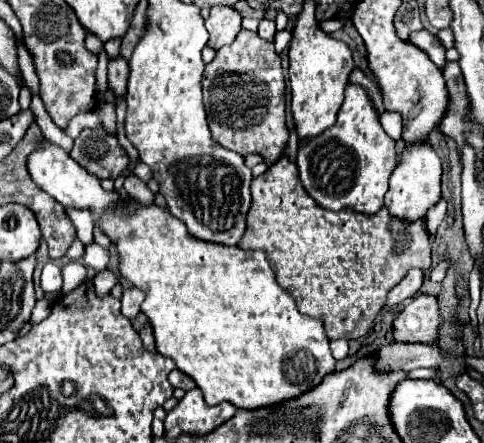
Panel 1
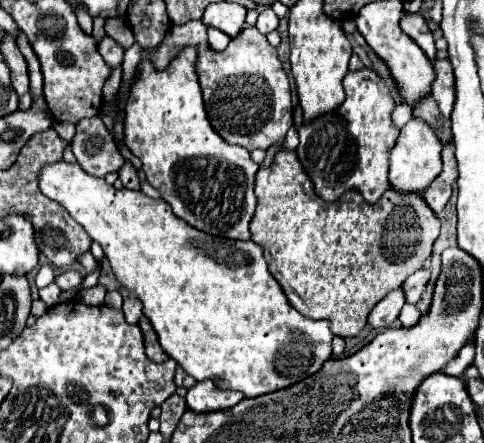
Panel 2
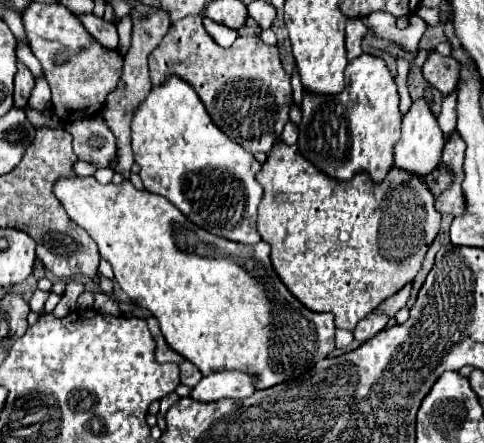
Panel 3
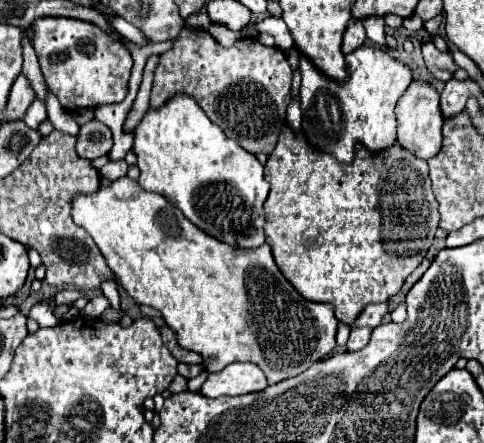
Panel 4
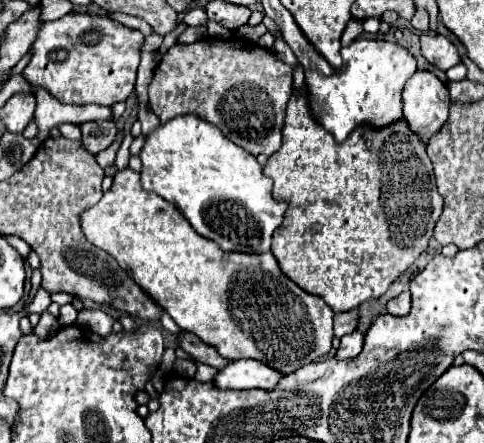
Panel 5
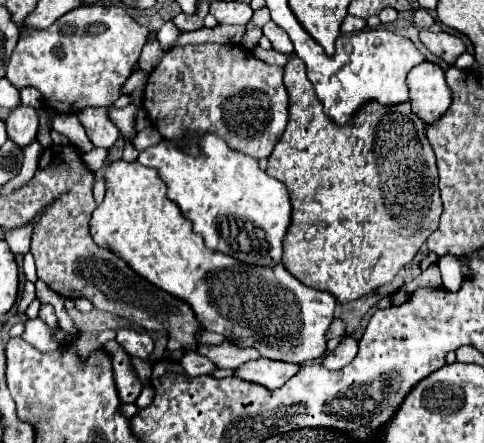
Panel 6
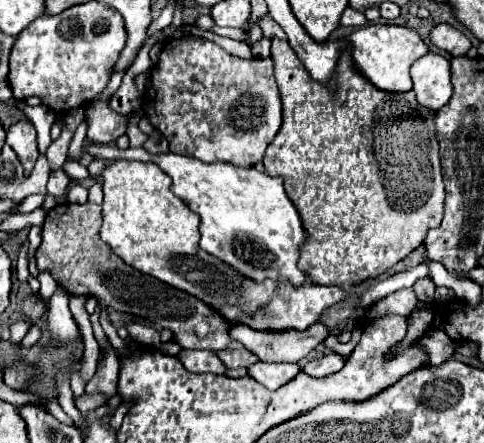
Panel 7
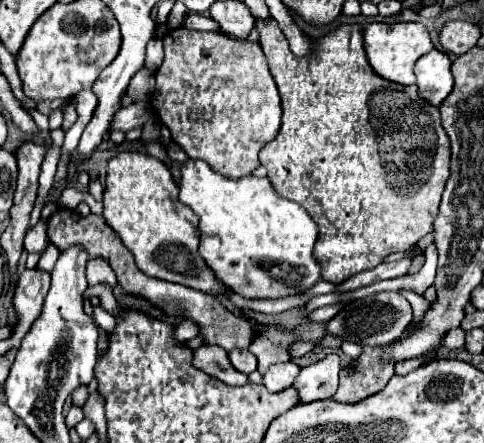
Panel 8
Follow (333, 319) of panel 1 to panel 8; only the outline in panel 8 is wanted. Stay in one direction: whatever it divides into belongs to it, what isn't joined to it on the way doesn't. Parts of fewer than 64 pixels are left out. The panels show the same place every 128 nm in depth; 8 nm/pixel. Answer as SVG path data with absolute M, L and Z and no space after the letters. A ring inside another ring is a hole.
M256 18L256 30L260 34L260 46L268 60L270 72L278 84L278 92L282 98L282 110L284 110L278 136L260 150L260 164L268 170L268 180L272 182L272 188L276 190L276 194L286 200L298 202L312 216L312 220L318 224L320 234L318 234L318 242L316 242L314 250L316 250L316 260L320 260L320 264L322 264L322 280L342 284L356 272L370 270L370 268L378 266L384 256L388 256L392 252L410 250L422 236L426 236L434 230L434 220L438 216L438 206L440 206L440 198L444 192L444 184L450 176L450 138L448 138L446 130L442 128L440 108L428 104L426 100L420 100L416 86L402 86L402 84L390 82L372 70L372 66L368 64L366 52L362 48L364 36L362 36L360 24L342 24L334 32L312 40L312 52L304 58L292 54L292 50L288 48L288 40L282 34L282 30L278 28L274 18L268 18L268 20Z

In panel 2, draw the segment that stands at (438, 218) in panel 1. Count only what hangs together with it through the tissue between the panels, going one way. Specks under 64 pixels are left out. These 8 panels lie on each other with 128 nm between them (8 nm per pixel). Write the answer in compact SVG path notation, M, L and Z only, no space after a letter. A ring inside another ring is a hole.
M450 142L450 144L444 144L444 150L442 150L442 172L434 178L434 182L430 182L430 188L422 192L426 204L436 214L450 200L456 180L458 180L458 168L456 168L456 158L454 158L454 142Z

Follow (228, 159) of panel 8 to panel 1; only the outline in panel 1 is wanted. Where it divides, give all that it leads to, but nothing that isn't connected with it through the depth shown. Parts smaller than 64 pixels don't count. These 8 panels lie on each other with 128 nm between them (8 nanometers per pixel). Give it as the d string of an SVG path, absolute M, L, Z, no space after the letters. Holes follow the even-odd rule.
M240 30L236 40L220 48L204 70L204 108L212 138L242 156L256 152L264 156L268 166L274 164L288 142L284 88L280 56L274 44L256 32Z

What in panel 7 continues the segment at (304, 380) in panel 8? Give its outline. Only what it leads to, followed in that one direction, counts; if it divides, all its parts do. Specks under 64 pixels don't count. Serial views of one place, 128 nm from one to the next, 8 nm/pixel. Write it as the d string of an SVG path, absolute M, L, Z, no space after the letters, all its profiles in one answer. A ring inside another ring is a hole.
M326 354L320 360L308 362L302 370L304 370L304 374L308 374L312 378L326 378L330 374L336 374L342 366L344 366L344 356L340 356L340 354Z

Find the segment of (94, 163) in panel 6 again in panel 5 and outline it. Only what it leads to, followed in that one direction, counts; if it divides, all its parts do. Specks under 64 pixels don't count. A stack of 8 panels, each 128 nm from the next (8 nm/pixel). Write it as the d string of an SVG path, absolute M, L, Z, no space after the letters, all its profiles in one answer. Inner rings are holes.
M122 132L116 136L116 140L106 148L106 150L102 150L102 152L98 152L96 154L96 162L102 166L102 168L106 168L106 166L110 166L110 164L114 164L114 158L116 158L116 150L118 150L118 146L120 146L120 142L122 142Z

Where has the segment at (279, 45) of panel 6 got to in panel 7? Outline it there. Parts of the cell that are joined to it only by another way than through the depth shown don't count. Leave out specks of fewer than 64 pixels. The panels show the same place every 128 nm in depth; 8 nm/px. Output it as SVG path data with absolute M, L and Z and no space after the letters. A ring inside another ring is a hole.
M268 14L262 16L262 18L258 20L258 26L262 28L264 38L274 38L274 36L276 36L276 38L282 38L282 40L286 38L286 36L284 36L284 30L282 30L282 28L280 28Z

